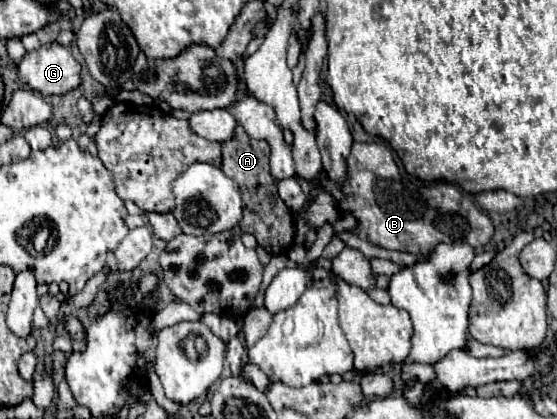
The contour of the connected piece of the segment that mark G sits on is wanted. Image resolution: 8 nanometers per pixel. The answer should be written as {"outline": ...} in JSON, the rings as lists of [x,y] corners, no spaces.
{"outline":[[[60,43],[40,45],[16,65],[18,77],[42,95],[66,95],[80,85],[80,65]]]}

